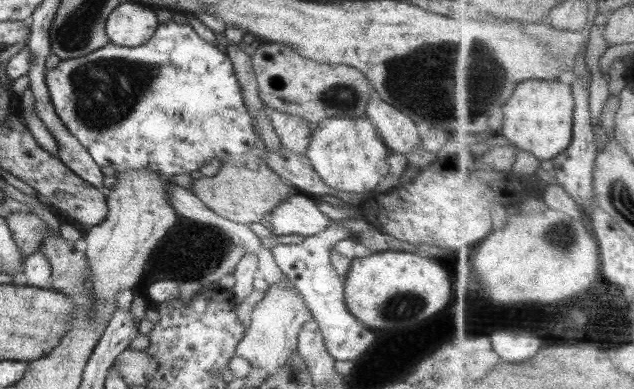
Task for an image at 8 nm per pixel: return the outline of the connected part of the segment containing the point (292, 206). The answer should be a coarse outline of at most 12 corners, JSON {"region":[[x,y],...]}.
{"region":[[296,192],[267,214],[276,236],[314,236],[331,220]]}

